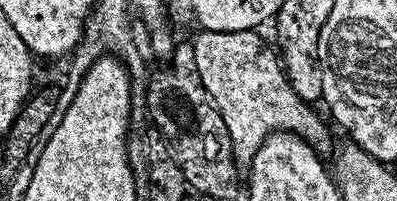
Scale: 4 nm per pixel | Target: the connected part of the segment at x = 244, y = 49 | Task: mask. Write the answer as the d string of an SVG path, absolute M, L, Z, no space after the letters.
M201 29L191 43L198 76L213 106L230 132L232 155L237 167L248 168L252 158L271 134L296 134L309 146L320 148L324 142L324 122L313 107L303 102L288 82L285 67L256 30L216 32Z

